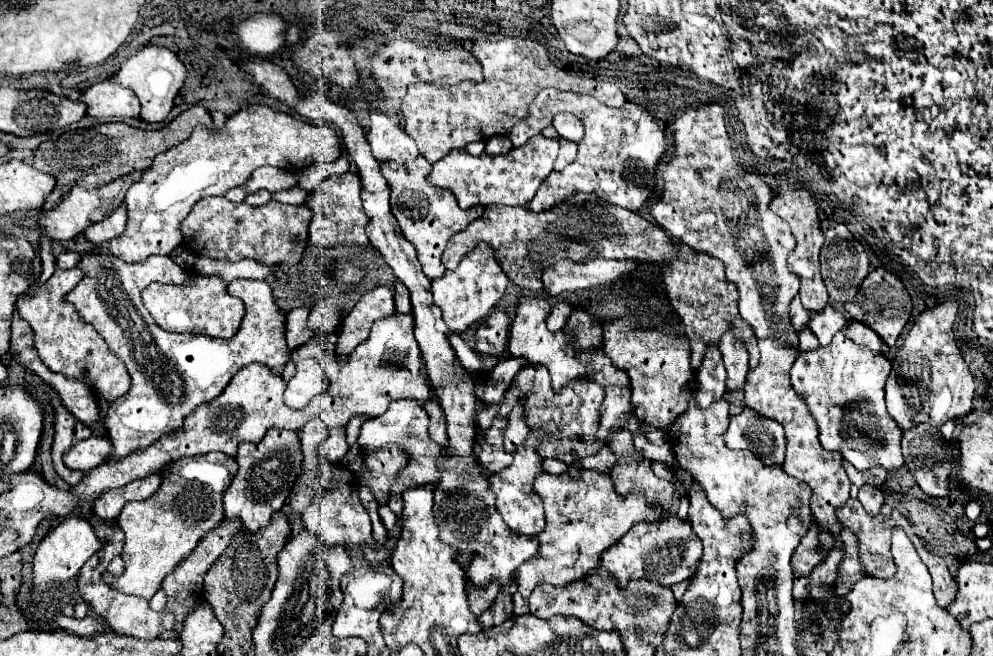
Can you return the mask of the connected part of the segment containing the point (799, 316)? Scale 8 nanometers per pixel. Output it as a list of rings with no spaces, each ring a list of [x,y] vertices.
[[[796,295],[796,299],[792,299],[790,303],[790,323],[792,323],[792,327],[796,331],[802,331],[808,323],[808,317],[810,317],[810,313],[802,307],[799,295]]]

